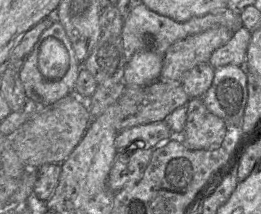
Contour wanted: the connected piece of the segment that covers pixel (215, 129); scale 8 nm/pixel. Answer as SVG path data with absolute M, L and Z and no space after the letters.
M190 98L186 104L187 117L179 139L191 150L214 149L221 146L228 125L211 113L203 98Z

